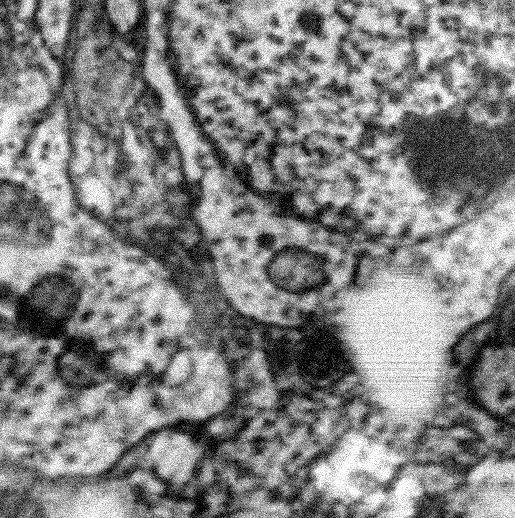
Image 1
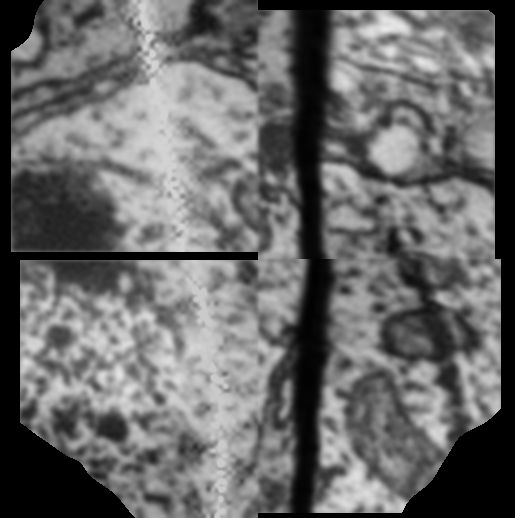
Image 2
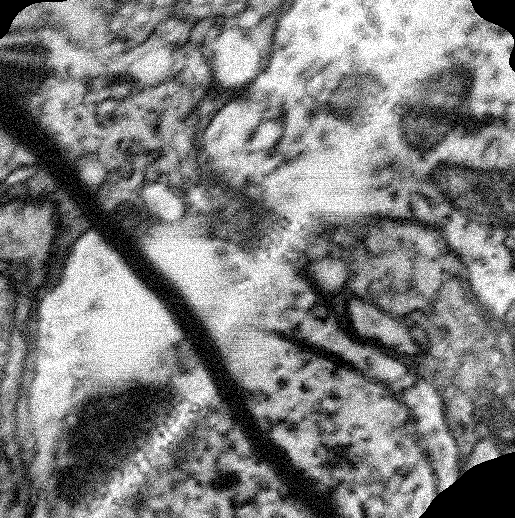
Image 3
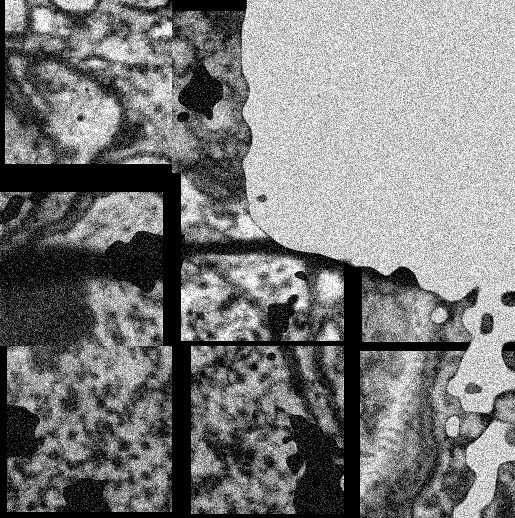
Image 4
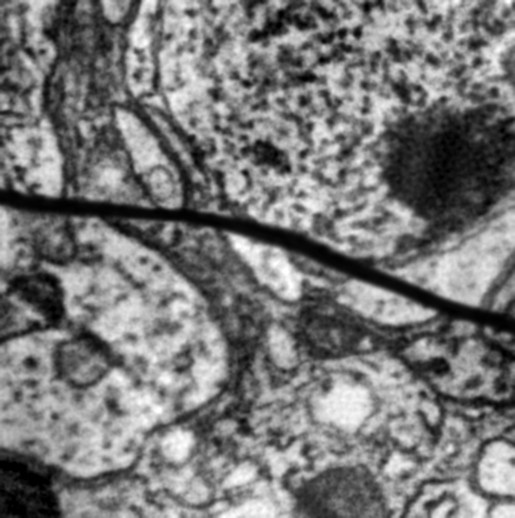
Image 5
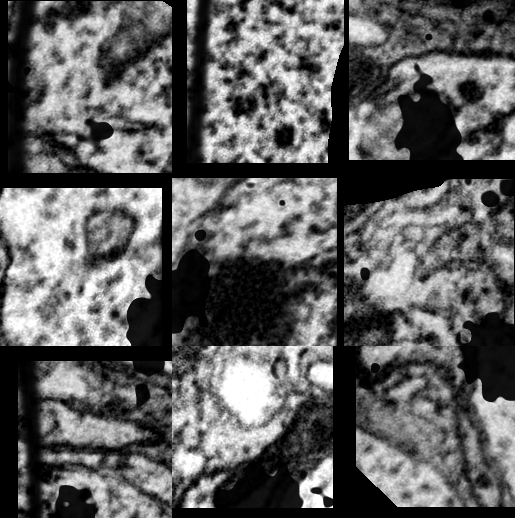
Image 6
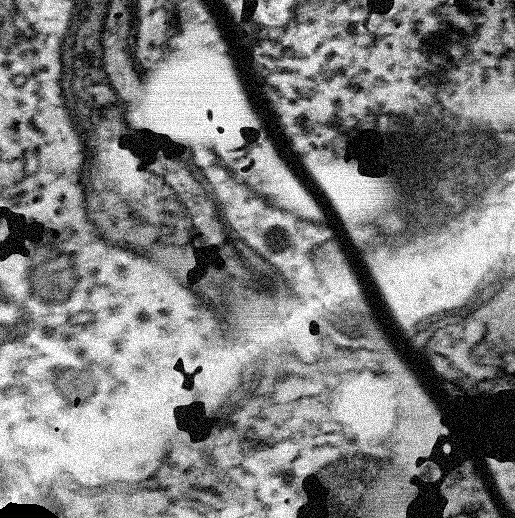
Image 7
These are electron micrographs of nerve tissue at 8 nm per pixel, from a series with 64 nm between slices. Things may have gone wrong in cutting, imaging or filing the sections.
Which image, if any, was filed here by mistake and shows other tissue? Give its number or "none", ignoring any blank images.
none

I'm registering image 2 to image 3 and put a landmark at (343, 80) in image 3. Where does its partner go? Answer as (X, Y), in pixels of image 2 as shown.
(435, 257)

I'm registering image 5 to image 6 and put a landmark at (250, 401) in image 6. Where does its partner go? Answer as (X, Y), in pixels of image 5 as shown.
(350, 396)

